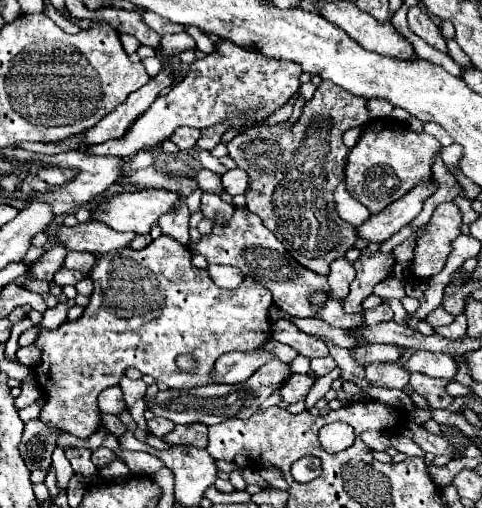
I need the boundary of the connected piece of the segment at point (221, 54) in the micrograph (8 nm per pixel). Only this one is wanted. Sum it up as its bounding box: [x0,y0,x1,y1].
[87,40,301,158]

